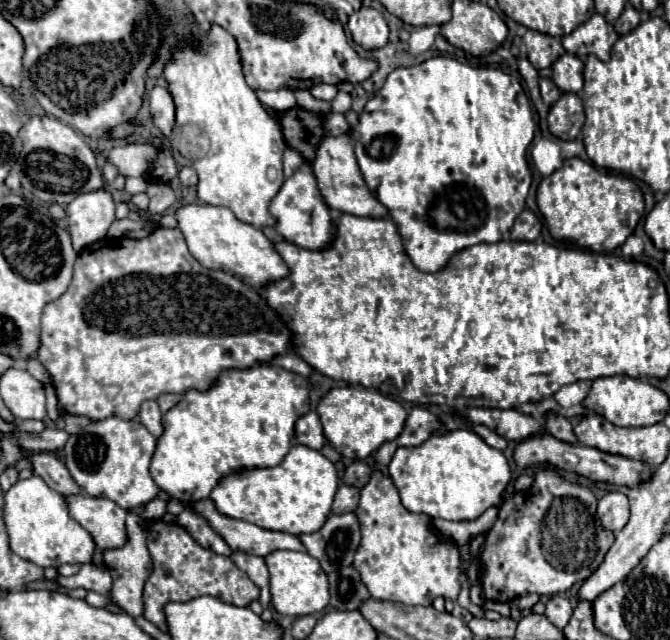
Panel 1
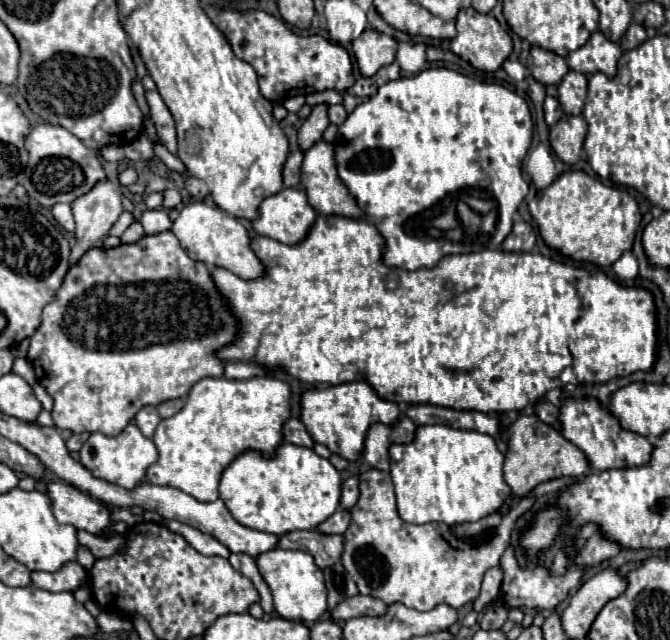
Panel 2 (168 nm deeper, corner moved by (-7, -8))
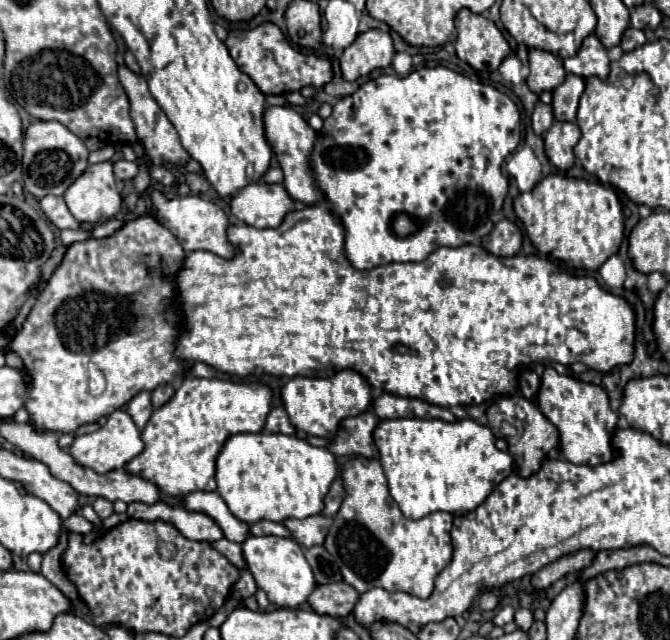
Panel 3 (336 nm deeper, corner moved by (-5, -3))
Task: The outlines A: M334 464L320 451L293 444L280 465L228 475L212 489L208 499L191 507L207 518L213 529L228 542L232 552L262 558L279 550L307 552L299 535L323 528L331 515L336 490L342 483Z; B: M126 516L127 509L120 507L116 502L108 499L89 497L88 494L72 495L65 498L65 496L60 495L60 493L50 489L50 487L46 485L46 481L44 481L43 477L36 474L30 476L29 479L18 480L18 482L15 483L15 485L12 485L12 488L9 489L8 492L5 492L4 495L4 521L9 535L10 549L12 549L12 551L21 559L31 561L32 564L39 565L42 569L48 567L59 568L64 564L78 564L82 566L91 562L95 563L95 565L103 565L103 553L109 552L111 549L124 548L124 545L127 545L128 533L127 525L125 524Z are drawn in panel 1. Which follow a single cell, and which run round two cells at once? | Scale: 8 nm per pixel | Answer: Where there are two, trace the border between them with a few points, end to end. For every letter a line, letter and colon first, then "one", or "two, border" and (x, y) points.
A: two, border (209, 497), (213, 506), (225, 516), (251, 522), (270, 530), (291, 532), (298, 536)
B: two, border (66, 498), (65, 501), (69, 514), (93, 538), (95, 549), (91, 558), (92, 561)

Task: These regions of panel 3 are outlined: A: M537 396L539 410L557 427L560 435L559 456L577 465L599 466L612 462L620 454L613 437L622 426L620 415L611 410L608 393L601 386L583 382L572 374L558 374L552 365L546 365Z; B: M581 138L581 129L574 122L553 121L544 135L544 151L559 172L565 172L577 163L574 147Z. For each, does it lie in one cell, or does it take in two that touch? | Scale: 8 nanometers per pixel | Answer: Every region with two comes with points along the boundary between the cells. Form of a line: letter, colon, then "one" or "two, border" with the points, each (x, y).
A: one
B: one

